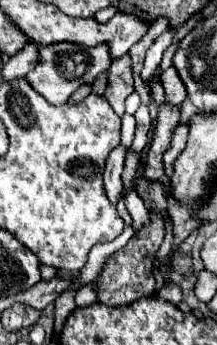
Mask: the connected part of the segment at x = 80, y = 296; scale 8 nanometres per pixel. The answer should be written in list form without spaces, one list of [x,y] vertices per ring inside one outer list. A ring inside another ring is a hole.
[[[83,286],[79,292],[77,292],[77,298],[75,298],[77,306],[93,306],[95,302],[99,302],[97,298],[97,292],[95,292],[95,286],[89,286],[89,292],[87,292],[87,286]]]

